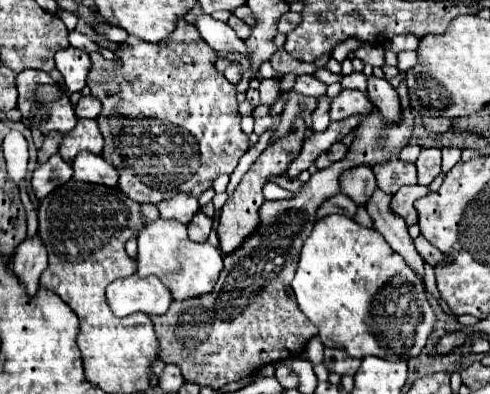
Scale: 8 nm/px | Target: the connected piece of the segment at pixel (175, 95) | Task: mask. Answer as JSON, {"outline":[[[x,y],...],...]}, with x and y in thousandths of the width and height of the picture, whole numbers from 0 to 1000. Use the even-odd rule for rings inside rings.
{"outline":[[[365,43],[349,94],[329,109],[259,94],[259,104],[243,109],[231,129],[235,150],[227,155],[194,129],[186,135],[178,216],[186,241],[210,266],[210,317],[202,317],[214,353],[210,404],[235,419],[235,378],[227,378],[235,317],[227,317],[227,297],[243,297],[243,307],[251,307],[251,297],[300,297],[333,348],[349,348],[349,338],[382,348],[382,338],[390,338],[398,368],[406,368],[406,419],[398,419],[398,439],[365,470],[365,490],[406,500],[447,444],[476,439],[492,393],[508,378],[508,348],[488,322],[492,297],[480,256],[480,216],[439,175],[439,155],[447,150],[443,129],[414,99],[394,94],[406,94],[402,74],[378,43]],[[373,327],[382,327],[382,338],[373,338]]]}

